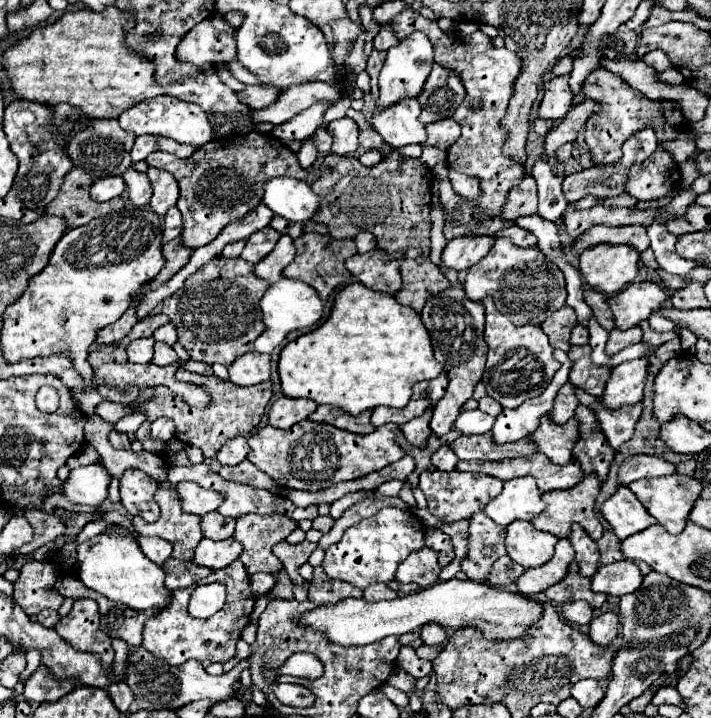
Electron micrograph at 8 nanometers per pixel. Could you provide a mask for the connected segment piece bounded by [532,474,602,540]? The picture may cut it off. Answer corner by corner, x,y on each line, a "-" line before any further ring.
586,474
584,480
578,486
572,486
568,490
544,492
542,500
546,502
546,510
532,520
534,528
550,532
550,534
554,534
558,538
566,538
570,534
570,524
578,522
592,540
598,540
602,536
602,524
600,524
598,516
594,514
594,500
598,496
598,490
600,490
600,478
596,474

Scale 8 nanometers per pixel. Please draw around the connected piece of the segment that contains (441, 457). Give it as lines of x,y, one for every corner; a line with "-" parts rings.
440,446
440,448
434,452
434,456
432,456
432,464
434,464
436,468
440,468
440,470
454,470
454,468
456,468
456,462
458,462
458,458
456,458
456,454
452,452
450,446

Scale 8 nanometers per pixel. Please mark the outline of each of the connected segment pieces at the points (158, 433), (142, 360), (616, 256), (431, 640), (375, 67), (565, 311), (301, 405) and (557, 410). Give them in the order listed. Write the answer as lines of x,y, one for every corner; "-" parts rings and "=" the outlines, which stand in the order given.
158,418
156,422
152,422
152,438
154,440
162,440
168,442
174,436
174,422
170,418
=
140,338
140,340
132,340
126,348
128,352
128,360
130,362
138,362
138,364
150,364
154,358
154,338
=
598,244
580,254
580,274
602,294
618,294
638,274
638,252
632,246
=
436,624
424,626
422,632
420,632
420,636
422,636
424,644
428,644
428,646
442,646
446,642
446,638
448,638
446,630
442,626
436,626
=
372,50
372,54
368,56
368,62
366,62
366,72
370,74
370,80
372,80
372,98
374,98
374,100
378,100
378,96
380,96
380,88
378,88
378,74
380,74
380,70
382,70
384,58
386,58
386,52
=
570,306
560,308
556,314
552,314
540,326
548,334
552,348
560,348
560,350
568,352
568,348
570,348
570,332
572,332
572,326
576,326
576,314
574,314
574,310
=
278,398
270,412
268,412
268,424
274,428
290,428
296,422
302,422
308,418
308,414
312,414
316,410
316,402
312,400
292,400
292,398
=
566,382
566,384
558,390
558,394
556,394
556,398
554,398
554,406
552,406
552,410
548,412
548,416
550,416
552,422
564,424
568,418
572,418
576,406
578,406
578,400
576,400
576,396
574,396
574,386
572,386
570,382

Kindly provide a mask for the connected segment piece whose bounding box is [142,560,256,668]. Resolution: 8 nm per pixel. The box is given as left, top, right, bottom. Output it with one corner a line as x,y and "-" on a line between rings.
240,560
232,562
228,568
222,568
218,572
214,572
212,578
208,578
206,582
222,582
226,586
226,606
206,618
206,620
198,620
192,618
188,614
188,600
190,594
194,592
194,586
190,588
180,588
174,592
174,598
170,602
168,608
160,610
154,618
150,618
144,626
144,634
142,634
142,648
146,648
150,654
156,654
156,658
164,658
168,664
172,666
180,666
186,660
194,658
198,660
204,668
208,668
212,662
228,662
230,658
234,658
236,654
236,642
240,640
242,628
250,622
250,612
254,608
254,594
248,590
250,586
250,576
246,574
244,566

